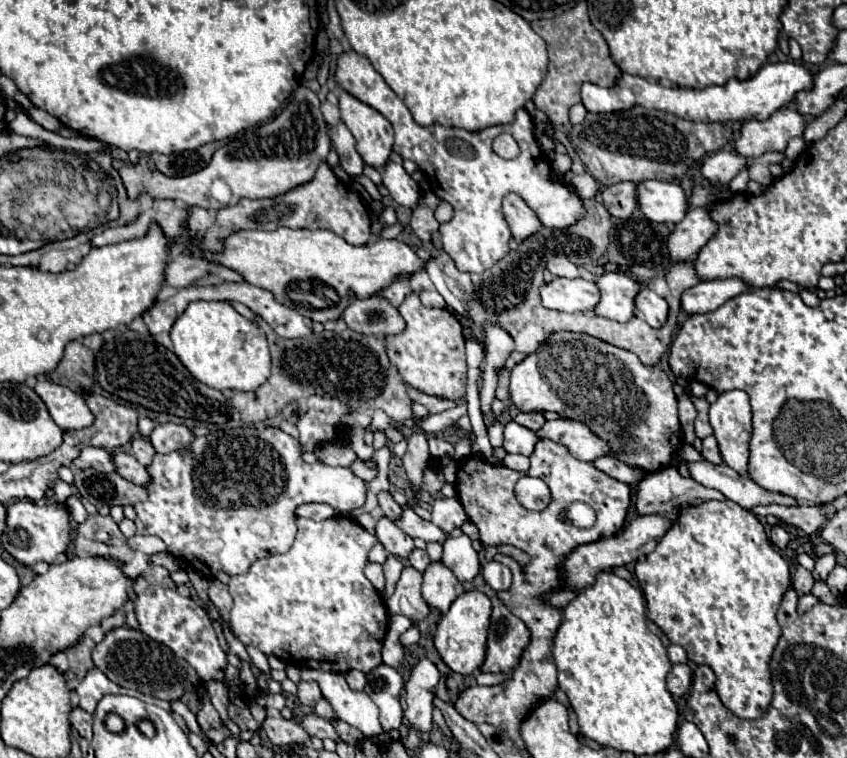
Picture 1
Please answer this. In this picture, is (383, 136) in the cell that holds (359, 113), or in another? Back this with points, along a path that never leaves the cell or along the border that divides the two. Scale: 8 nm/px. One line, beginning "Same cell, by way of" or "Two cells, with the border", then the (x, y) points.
Same cell, by way of (379, 128)

